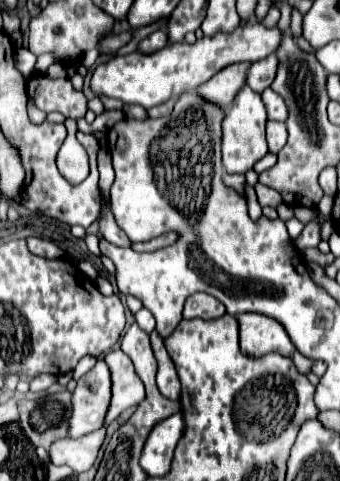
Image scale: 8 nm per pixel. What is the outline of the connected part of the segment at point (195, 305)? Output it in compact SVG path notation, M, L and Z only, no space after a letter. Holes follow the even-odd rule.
M202 292L190 296L184 304L182 316L186 320L190 318L202 318L202 320L212 320L216 316L222 316L226 312L226 308L222 308L222 304L218 304L218 300L214 300L212 296L206 296ZM204 314L208 318L204 318Z

